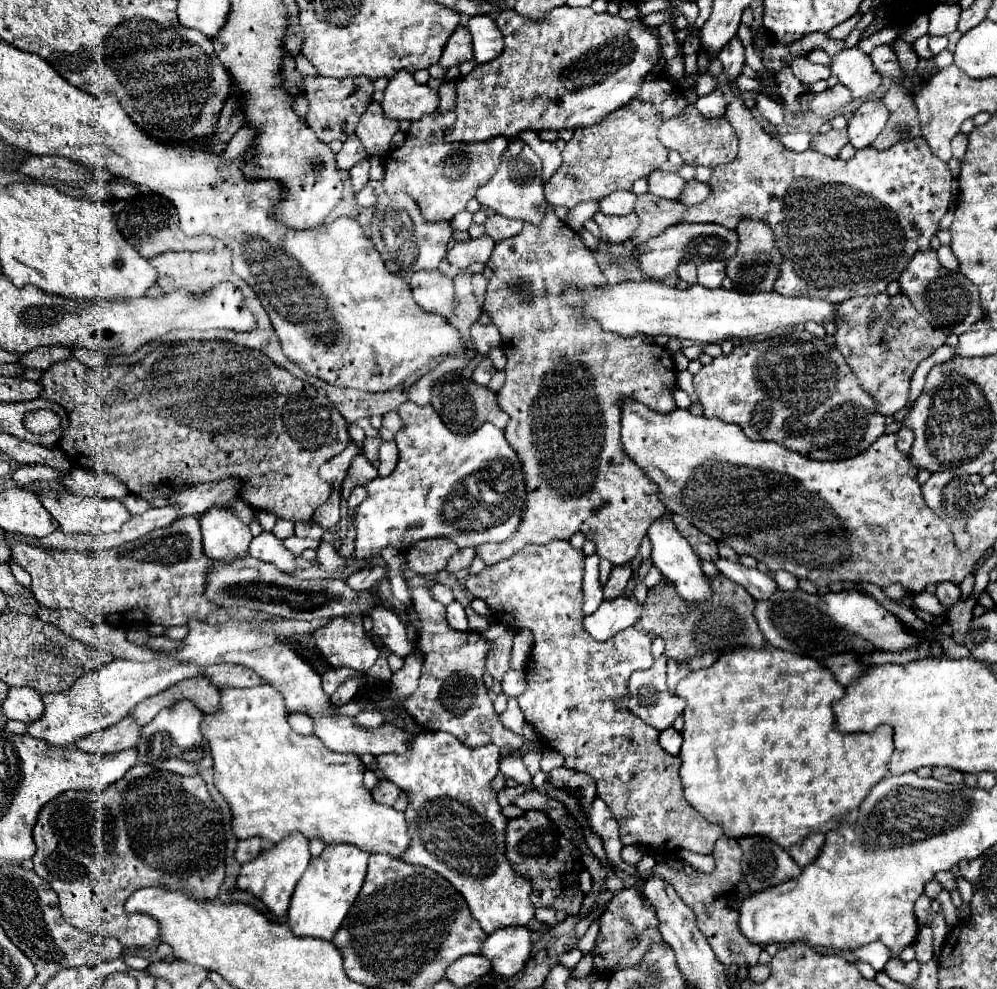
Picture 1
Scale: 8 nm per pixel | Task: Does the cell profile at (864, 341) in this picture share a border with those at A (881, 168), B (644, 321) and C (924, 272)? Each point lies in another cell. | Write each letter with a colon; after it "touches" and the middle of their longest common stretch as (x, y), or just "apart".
A: touches (860, 295)
B: touches (835, 313)
C: touches (922, 314)

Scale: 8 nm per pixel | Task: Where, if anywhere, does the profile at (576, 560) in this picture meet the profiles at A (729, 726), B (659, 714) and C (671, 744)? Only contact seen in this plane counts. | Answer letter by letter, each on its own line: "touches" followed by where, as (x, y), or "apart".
A: touches (693, 805)
B: touches (628, 699)
C: touches (662, 747)

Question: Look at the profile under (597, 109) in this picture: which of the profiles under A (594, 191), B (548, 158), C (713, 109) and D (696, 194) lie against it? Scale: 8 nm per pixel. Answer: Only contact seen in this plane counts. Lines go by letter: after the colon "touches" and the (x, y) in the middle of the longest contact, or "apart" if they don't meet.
A: touches (614, 110)
B: touches (527, 130)
C: apart
D: apart

